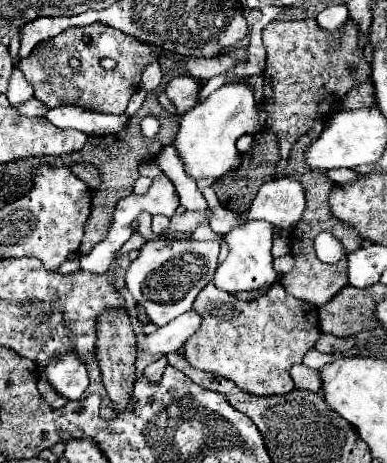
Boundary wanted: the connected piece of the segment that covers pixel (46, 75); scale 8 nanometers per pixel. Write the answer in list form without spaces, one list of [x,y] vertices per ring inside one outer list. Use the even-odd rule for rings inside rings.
[[[93,22],[89,26],[67,28],[55,38],[39,42],[33,52],[19,62],[19,70],[33,86],[35,98],[41,100],[47,108],[71,104],[103,114],[123,114],[131,94],[139,86],[141,72],[153,60],[155,56],[151,54],[149,46],[141,44],[137,38],[119,32],[107,24]],[[71,58],[81,60],[79,70],[73,70],[69,66]],[[101,58],[115,58],[117,66],[113,70],[103,70],[99,64]]]

